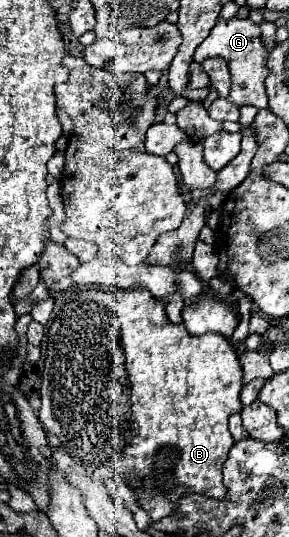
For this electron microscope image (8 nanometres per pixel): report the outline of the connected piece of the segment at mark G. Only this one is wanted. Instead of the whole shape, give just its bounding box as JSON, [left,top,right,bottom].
[193,16,268,108]

